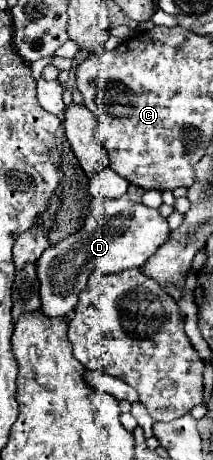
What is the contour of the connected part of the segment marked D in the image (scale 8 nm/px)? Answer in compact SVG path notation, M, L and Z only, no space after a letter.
M123 194L121 198L117 198L117 214L109 214L105 202L111 200L95 200L85 226L77 234L59 242L57 246L49 246L35 262L37 278L41 284L43 316L69 318L77 306L79 292L85 290L91 274L97 268L103 274L115 274L127 268L137 268L169 238L171 230L167 218L163 218L159 210L153 210L145 204L137 204L127 194Z

